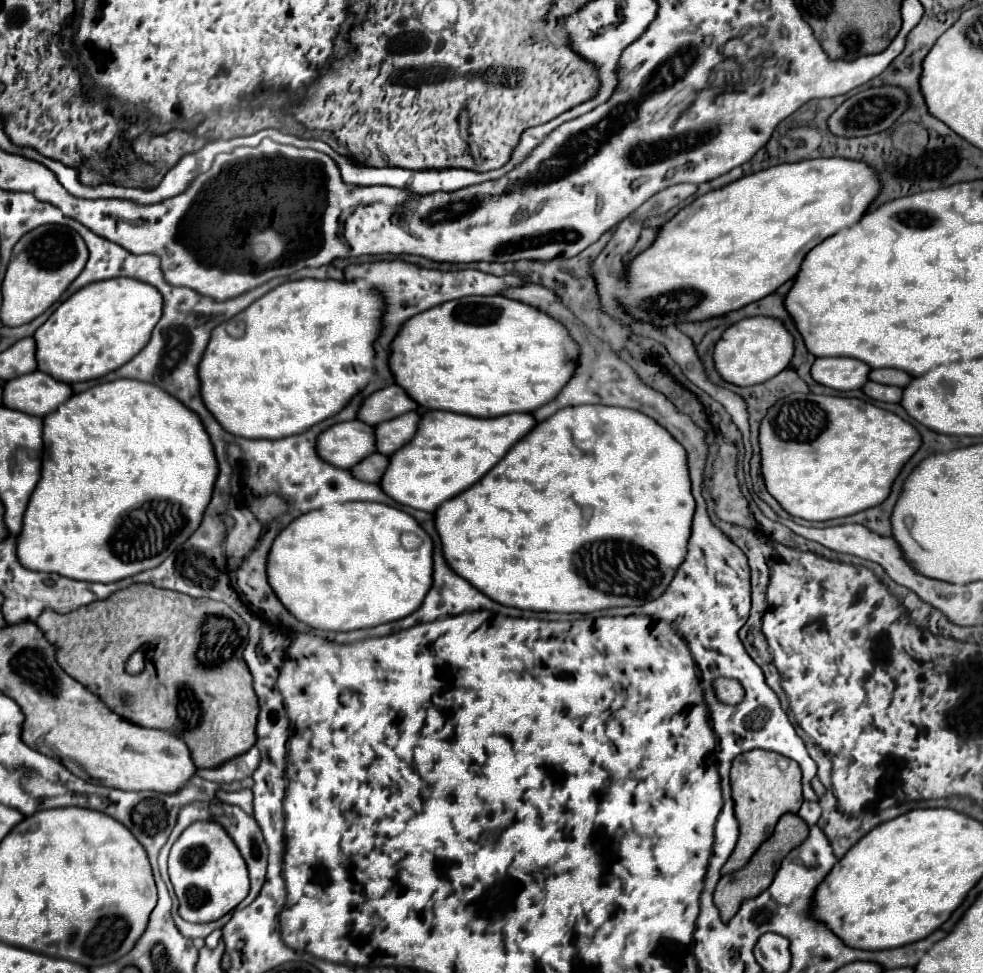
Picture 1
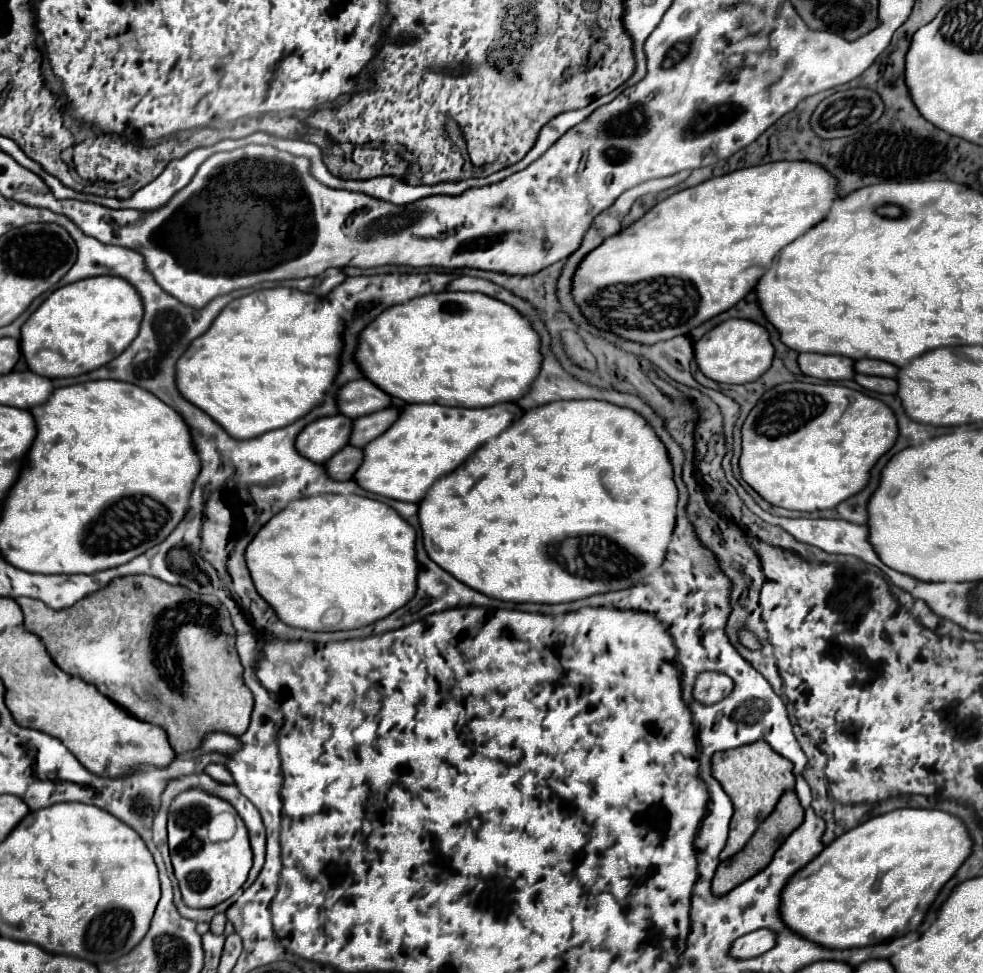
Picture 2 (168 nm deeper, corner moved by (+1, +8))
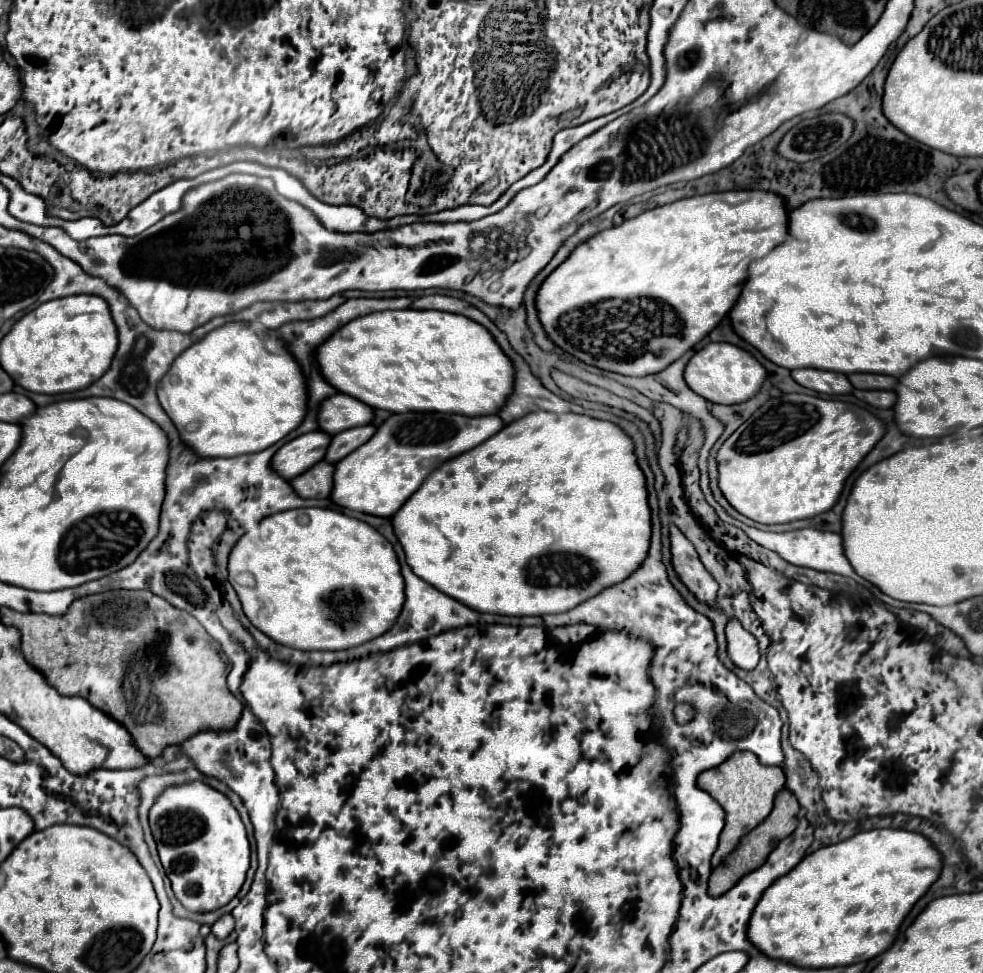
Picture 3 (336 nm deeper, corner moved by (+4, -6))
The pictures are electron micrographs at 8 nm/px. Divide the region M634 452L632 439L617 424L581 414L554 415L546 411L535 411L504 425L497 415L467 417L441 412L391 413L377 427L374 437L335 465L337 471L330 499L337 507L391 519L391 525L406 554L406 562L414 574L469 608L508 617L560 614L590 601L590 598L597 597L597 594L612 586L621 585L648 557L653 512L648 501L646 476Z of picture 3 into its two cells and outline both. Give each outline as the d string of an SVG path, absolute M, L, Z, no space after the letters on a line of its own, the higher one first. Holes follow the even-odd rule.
M546 411L528 413L507 424L486 442L445 462L441 469L430 474L421 489L405 502L402 509L391 517L391 525L406 554L406 562L422 580L428 582L450 598L458 600L477 612L508 617L532 617L566 613L597 597L612 586L621 585L630 578L648 557L652 538L652 516L646 476L634 453L634 443L617 424L591 416L563 413L554 415Z
M441 412L391 413L388 419L377 427L374 437L362 445L361 449L335 465L337 471L334 474L334 488L330 499L337 507L391 519L402 509L405 502L421 489L430 474L441 469L445 462L453 461L454 458L461 457L461 454L469 453L469 450L486 442L504 426L504 422L497 415L467 417Z

